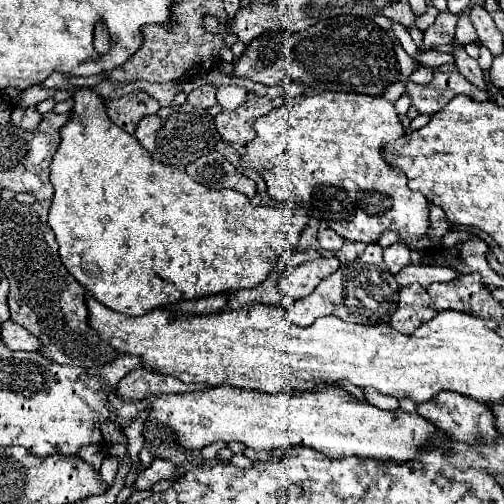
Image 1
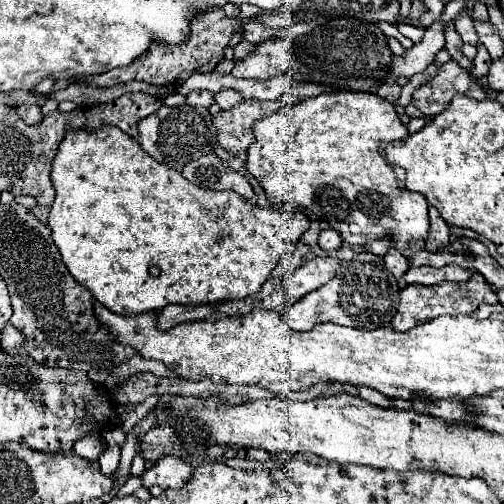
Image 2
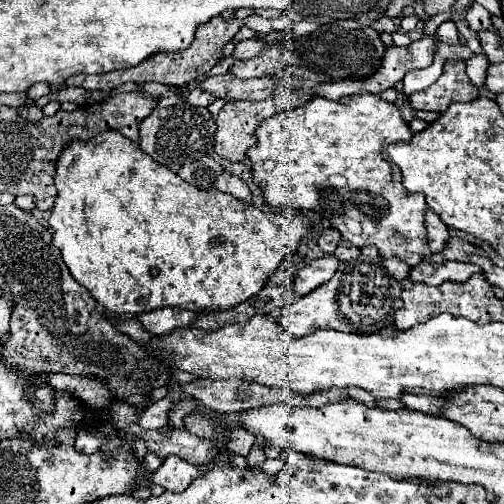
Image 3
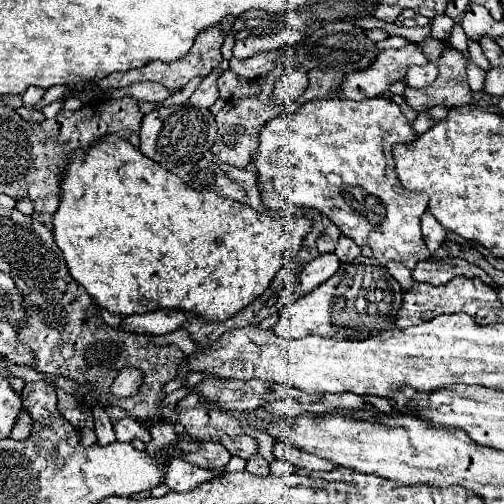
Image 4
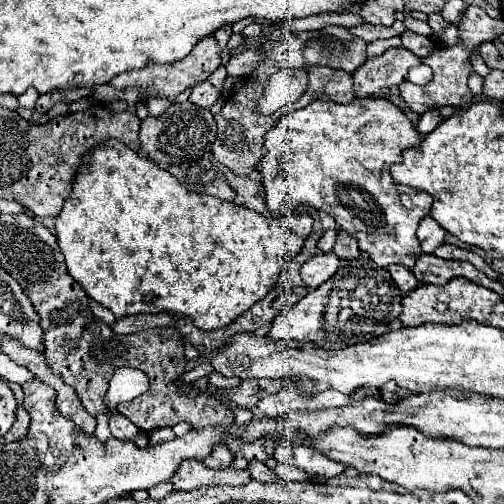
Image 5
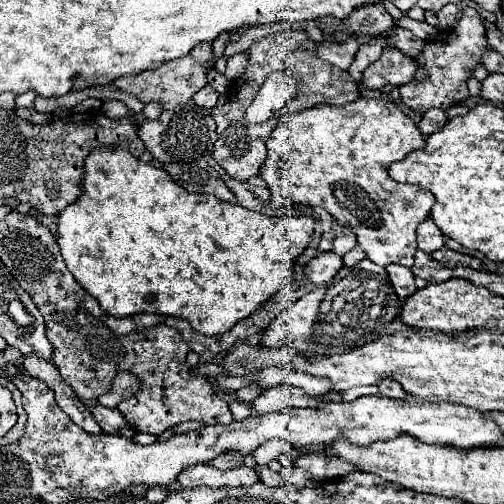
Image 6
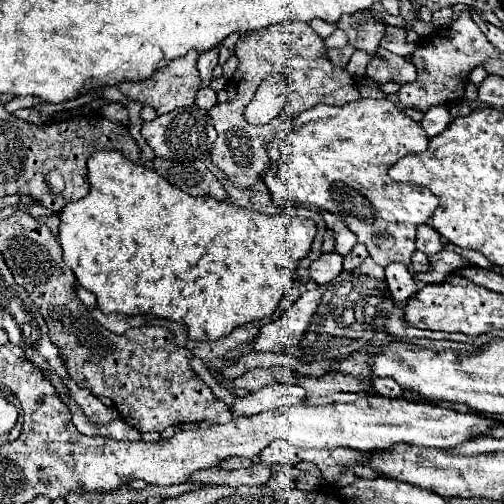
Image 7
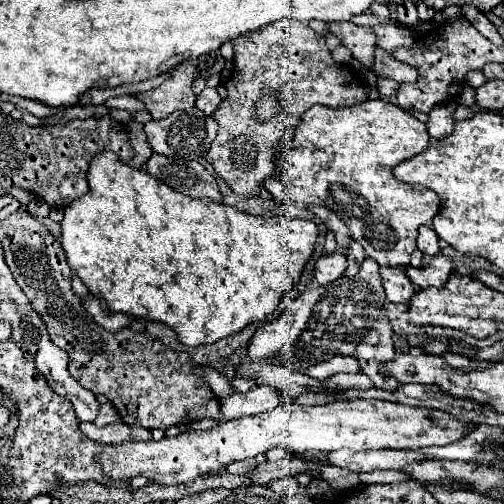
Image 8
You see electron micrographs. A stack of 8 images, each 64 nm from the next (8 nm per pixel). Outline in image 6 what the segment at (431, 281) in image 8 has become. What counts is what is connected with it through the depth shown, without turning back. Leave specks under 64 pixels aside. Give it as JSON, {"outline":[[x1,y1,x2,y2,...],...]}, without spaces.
{"outline":[[440,248,432,254,440,264,448,264,448,266,454,266,454,264,464,264,464,266,472,266,476,270,486,270,482,260,476,258,476,256,470,256,470,254,460,254,460,252,454,252,450,248]]}

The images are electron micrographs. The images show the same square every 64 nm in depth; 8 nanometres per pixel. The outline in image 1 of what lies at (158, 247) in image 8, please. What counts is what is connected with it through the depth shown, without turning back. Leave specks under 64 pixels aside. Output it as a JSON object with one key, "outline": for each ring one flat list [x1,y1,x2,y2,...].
{"outline":[[60,72,48,76,42,86,72,92,74,102,72,118,62,126,62,142,50,162,54,198,48,224,56,234,66,270,104,306,140,316,178,300,254,288,270,274,284,252,298,246,300,232,308,224,304,208,254,206,250,198,236,190,206,188,184,170,156,162,132,134,108,118,104,100,92,88,72,86,70,78]]}

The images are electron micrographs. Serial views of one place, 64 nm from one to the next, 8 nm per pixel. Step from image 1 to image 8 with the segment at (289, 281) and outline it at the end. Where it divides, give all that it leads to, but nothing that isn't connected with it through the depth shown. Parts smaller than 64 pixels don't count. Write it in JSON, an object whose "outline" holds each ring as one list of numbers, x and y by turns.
{"outline":[[334,252,328,256,320,256,314,264,314,278,318,284,328,284,336,278,340,278,346,270,346,260,342,252]]}

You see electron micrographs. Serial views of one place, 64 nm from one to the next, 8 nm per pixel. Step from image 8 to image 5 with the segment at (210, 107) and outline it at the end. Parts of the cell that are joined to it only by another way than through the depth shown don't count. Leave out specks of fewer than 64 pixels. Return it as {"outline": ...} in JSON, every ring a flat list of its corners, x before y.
{"outline":[[208,80,196,84,192,88,192,94,190,94,190,102,192,104,198,104,202,108,210,108,218,98,220,98,220,90,214,88]]}

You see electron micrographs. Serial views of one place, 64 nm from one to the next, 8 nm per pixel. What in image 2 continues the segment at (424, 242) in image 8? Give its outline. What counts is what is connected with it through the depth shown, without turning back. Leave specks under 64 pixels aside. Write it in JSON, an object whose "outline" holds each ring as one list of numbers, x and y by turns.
{"outline":[[430,206,430,232,428,232,428,240,426,240,426,248,432,252,438,252,442,248,446,248,450,244,450,228,446,224,446,220,440,216,440,212]]}

